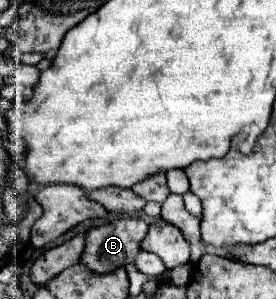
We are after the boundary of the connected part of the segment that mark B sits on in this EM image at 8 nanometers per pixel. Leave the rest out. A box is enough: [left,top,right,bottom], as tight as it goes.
[82,218,150,274]

